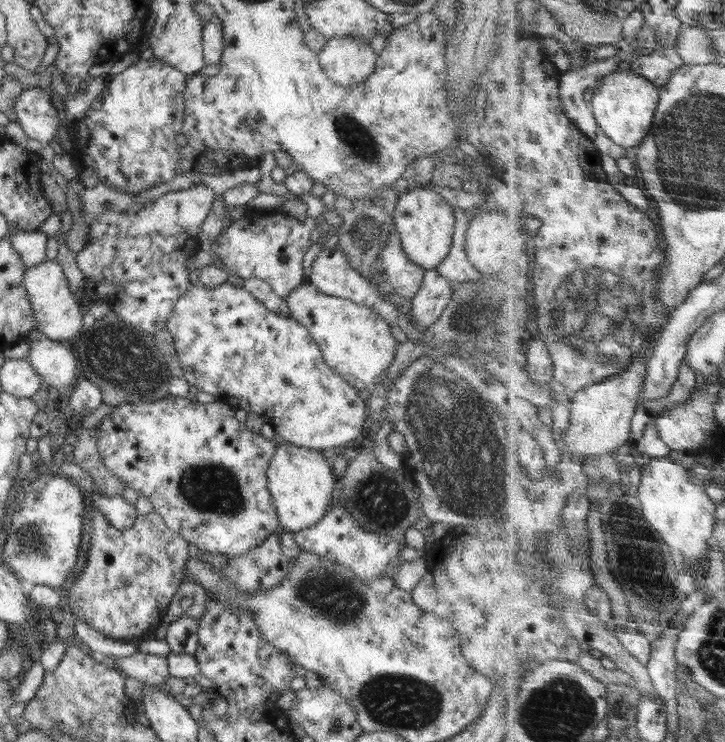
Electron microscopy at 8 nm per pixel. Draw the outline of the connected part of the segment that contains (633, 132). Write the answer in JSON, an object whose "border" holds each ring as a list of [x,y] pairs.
{"border":[[[614,71],[600,79],[594,91],[590,104],[594,108],[600,130],[624,148],[638,149],[651,133],[652,126],[655,126],[662,98],[660,86],[636,71]]]}

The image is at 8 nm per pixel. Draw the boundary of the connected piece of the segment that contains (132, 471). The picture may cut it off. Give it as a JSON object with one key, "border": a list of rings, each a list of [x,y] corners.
{"border":[[[168,395],[160,400],[148,403],[126,403],[112,409],[111,414],[103,416],[100,420],[98,429],[98,451],[102,456],[104,465],[108,470],[112,471],[116,477],[126,482],[127,486],[135,490],[139,495],[146,496],[153,504],[154,511],[158,513],[172,532],[180,535],[184,540],[188,541],[193,549],[204,550],[204,552],[216,552],[216,554],[224,554],[226,557],[244,556],[248,550],[260,546],[270,534],[283,530],[278,522],[278,515],[272,500],[272,495],[268,490],[267,485],[267,470],[270,464],[270,459],[276,451],[278,439],[267,439],[261,434],[250,431],[244,423],[236,419],[236,409],[228,406],[225,402],[214,401],[207,404],[200,403],[197,400],[188,400],[184,397],[175,397]]]}

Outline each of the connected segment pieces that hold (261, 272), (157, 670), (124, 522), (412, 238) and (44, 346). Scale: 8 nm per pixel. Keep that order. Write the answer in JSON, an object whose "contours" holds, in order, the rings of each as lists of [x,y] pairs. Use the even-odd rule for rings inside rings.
{"contours":[[[[225,208],[223,226],[224,233],[215,239],[211,250],[222,260],[226,266],[225,270],[230,275],[240,276],[244,280],[252,277],[259,278],[267,282],[273,291],[283,299],[302,282],[306,281],[302,258],[308,249],[321,239],[318,220],[309,215],[304,219],[290,218],[280,214],[280,209],[274,210],[274,212],[256,212],[250,208],[246,209],[243,218],[231,218],[230,212]]],[[[138,651],[126,658],[115,658],[115,666],[124,676],[134,677],[145,686],[162,685],[170,676],[166,656],[143,654]]],[[[91,492],[90,502],[92,506],[104,514],[104,518],[110,522],[110,526],[118,528],[120,532],[132,528],[137,517],[137,512],[132,504],[118,496],[104,496],[96,492]]],[[[430,183],[427,186],[410,186],[400,195],[392,212],[392,219],[403,252],[410,261],[429,271],[435,269],[446,258],[453,242],[454,211],[448,201],[432,189]]],[[[40,336],[40,339],[28,342],[28,357],[27,361],[32,365],[32,368],[36,371],[36,374],[41,377],[41,381],[48,385],[51,385],[52,391],[70,390],[72,392],[73,386],[75,386],[79,379],[78,368],[76,368],[76,358],[74,354],[70,352],[70,345],[61,341],[54,341],[48,337]]]]}

